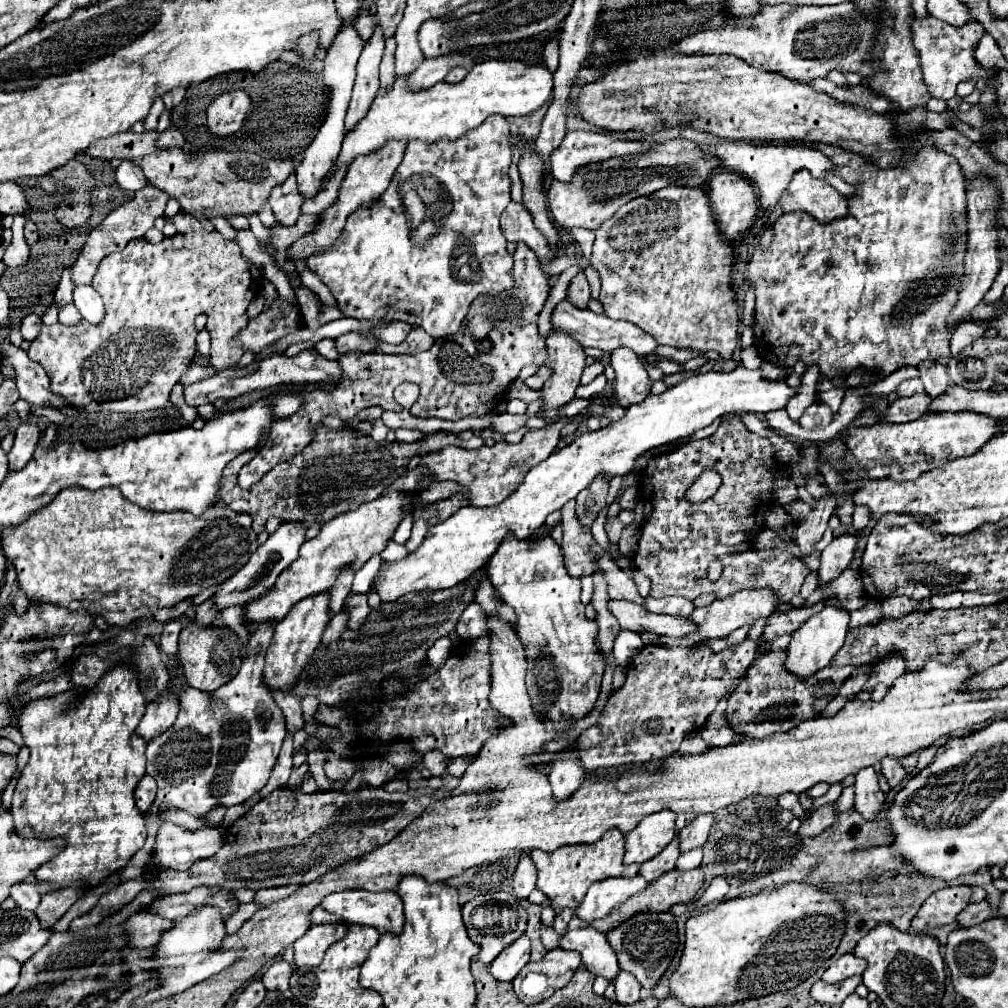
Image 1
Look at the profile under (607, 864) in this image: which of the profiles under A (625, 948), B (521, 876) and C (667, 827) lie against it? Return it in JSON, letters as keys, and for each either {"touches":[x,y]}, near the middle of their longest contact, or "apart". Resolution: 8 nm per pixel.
{"A":"apart","B":{"touches":[535,868]},"C":{"touches":[623,854]}}

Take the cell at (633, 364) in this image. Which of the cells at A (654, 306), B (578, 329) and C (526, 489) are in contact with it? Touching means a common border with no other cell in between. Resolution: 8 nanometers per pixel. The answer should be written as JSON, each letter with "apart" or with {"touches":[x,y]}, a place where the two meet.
{"A":"apart","B":{"touches":[626,348]},"C":{"touches":[639,402]}}

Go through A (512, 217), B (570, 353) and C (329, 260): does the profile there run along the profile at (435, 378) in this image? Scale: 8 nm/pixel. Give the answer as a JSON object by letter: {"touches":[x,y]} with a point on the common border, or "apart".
{"A":{"touches":[530,248]},"B":{"touches":[546,351]},"C":{"touches":[487,294]}}

